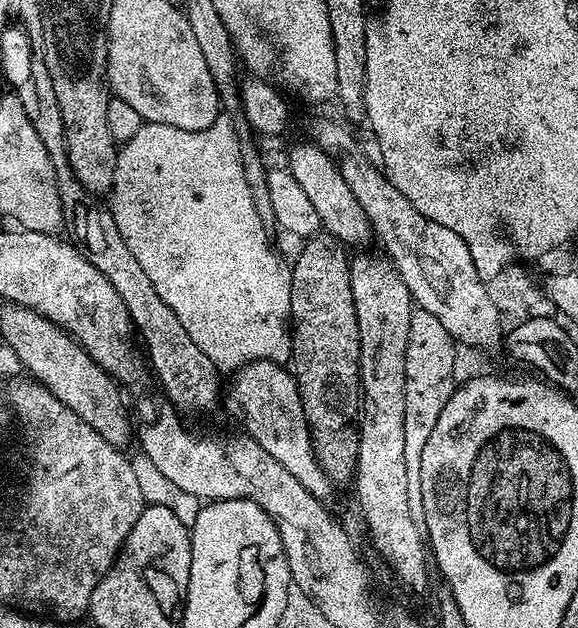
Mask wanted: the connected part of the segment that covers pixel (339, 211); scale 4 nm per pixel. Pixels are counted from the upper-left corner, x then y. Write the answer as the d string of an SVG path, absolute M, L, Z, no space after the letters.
M308 140L303 141L289 152L286 169L292 173L294 180L298 180L298 185L304 189L307 198L314 203L321 227L335 236L345 247L367 247L364 245L368 240L370 242L374 235L366 212L362 212L362 204L354 200L354 192L350 192L346 180L342 180L342 172L337 168L335 160L321 146Z

